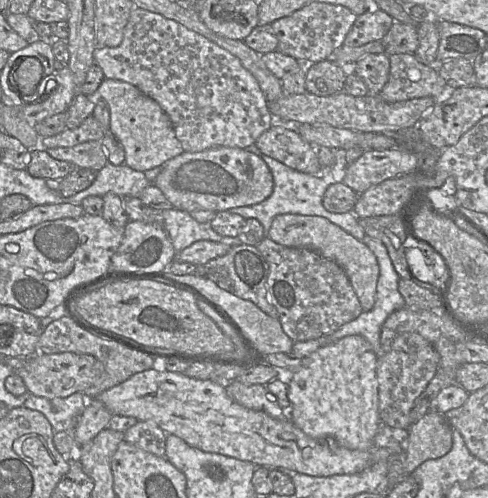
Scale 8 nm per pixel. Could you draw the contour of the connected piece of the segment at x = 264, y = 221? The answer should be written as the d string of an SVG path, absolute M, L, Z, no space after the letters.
M255 144L244 149L257 155L267 164L273 176L273 192L267 199L258 204L235 207L226 211L237 213L245 220L249 218L257 219L263 226L264 237L268 236L269 229L275 216L280 214L300 214L324 217L341 227L356 239L362 241L366 234L359 224L358 217L352 211L346 213L332 213L327 211L322 204L323 196L327 188L331 184L343 182L347 169L347 161L345 159L346 150L337 150L337 160L332 167L321 168L321 171L317 174L310 175L294 170L276 159L263 154Z

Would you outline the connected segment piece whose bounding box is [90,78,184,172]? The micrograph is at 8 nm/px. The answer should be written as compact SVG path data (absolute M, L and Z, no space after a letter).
M104 78L90 97L93 97L94 102L104 100L108 104L110 131L124 148L125 164L130 168L145 172L162 166L184 151L168 115L155 100L136 86L125 81Z

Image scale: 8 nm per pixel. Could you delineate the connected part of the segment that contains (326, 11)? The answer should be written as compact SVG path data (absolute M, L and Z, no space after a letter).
M313 1L272 22L270 28L278 39L277 50L301 63L315 63L331 59L334 51L343 46L356 19L357 15L344 6Z

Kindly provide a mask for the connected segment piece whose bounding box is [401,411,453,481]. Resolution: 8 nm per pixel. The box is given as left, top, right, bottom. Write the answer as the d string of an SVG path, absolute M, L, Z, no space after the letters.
M434 411L427 412L417 422L413 423L408 430L404 476L401 481L411 475L426 460L437 459L446 455L453 445L452 430L445 415Z

